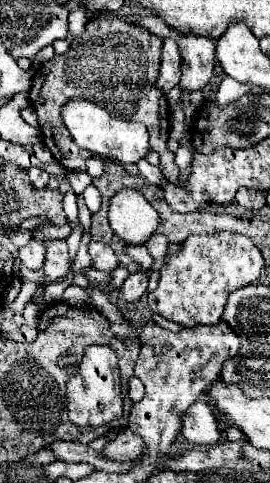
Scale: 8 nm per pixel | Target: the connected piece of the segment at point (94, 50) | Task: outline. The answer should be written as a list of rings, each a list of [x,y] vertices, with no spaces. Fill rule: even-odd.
[[[96,16],[86,24],[84,32],[72,40],[66,54],[56,54],[50,62],[40,66],[32,80],[30,104],[38,114],[44,144],[62,166],[72,170],[72,136],[62,122],[62,108],[64,102],[82,98],[100,104],[114,116],[144,122],[150,132],[150,146],[160,154],[162,174],[174,184],[180,182],[174,154],[166,148],[170,130],[168,100],[154,86],[160,70],[160,52],[162,38],[148,30],[130,24],[120,16]]]

